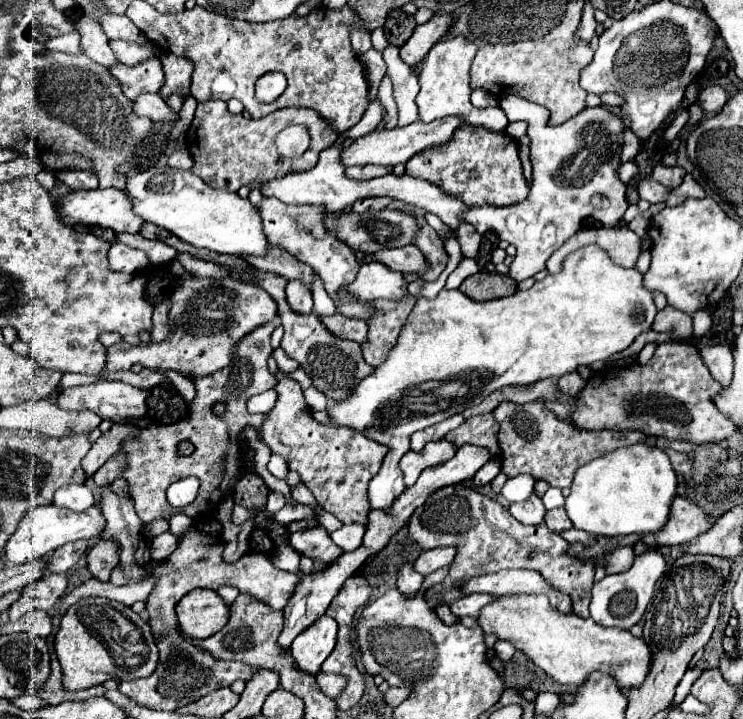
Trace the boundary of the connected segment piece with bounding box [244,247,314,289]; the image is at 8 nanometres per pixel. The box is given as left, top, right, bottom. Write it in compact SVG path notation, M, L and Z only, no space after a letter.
M276 249L266 257L244 257L252 267L258 267L260 271L268 271L268 273L276 273L286 277L288 281L298 279L300 283L306 283L306 287L312 287L314 281L314 271L312 267L306 267L304 263L300 263L296 257L292 257L288 251L284 249Z

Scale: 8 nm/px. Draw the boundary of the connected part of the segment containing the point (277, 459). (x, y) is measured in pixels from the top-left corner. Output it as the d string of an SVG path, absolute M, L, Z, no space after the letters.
M271 454L267 468L273 476L280 480L285 480L288 473L288 466L282 457L276 454Z

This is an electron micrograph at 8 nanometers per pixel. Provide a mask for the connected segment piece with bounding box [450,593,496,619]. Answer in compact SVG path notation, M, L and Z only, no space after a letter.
M472 593L472 595L466 595L464 599L454 601L454 603L450 605L450 609L452 609L452 613L454 613L456 617L466 617L466 615L470 615L470 617L478 619L480 609L482 609L486 603L492 603L494 599L496 599L496 597L492 597L492 595Z

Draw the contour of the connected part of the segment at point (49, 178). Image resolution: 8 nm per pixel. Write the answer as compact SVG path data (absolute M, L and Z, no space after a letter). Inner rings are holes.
M46 169L46 171L40 171L34 179L36 179L44 189L48 189L48 191L56 187L56 175L54 175L52 171L48 171L48 169Z

